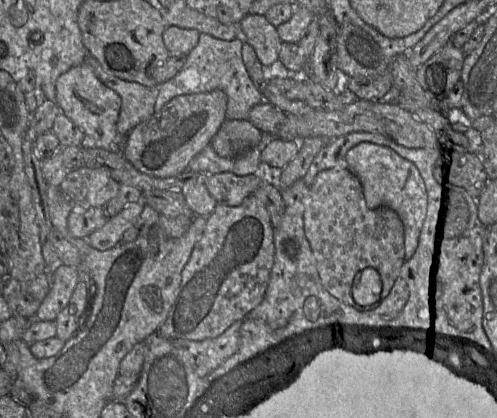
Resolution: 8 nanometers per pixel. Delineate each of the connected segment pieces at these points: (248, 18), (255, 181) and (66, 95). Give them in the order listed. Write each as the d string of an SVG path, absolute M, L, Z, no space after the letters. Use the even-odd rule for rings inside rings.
M248 14L241 21L244 40L255 50L263 66L271 66L279 61L282 40L277 29L264 15Z
M220 172L205 177L205 185L218 204L239 206L252 195L261 183L259 174L239 176L233 172Z
M86 62L70 68L58 77L56 104L63 114L84 132L87 144L105 150L117 149L118 132L116 125L121 108L121 98L97 78Z

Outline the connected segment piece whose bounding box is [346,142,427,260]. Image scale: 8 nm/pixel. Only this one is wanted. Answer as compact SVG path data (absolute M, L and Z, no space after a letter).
M362 142L346 154L348 168L357 176L363 187L364 197L370 209L388 207L403 223L405 260L417 249L421 227L426 215L427 195L424 182L416 166L389 147Z

